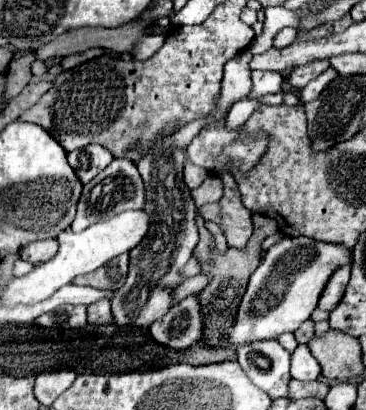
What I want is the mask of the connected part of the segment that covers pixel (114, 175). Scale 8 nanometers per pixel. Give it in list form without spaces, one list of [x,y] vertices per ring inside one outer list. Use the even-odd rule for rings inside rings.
[[[114,158],[114,162],[110,166],[106,166],[96,178],[92,178],[84,186],[80,202],[78,202],[76,218],[72,222],[72,230],[80,232],[80,230],[96,224],[98,220],[108,220],[124,210],[140,210],[144,206],[144,198],[146,198],[144,182],[138,174],[136,164],[128,158]]]

